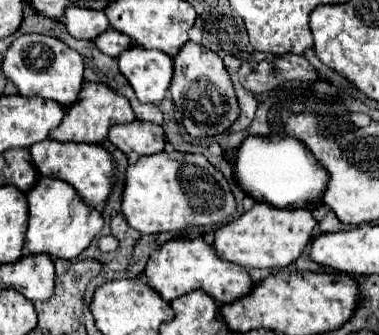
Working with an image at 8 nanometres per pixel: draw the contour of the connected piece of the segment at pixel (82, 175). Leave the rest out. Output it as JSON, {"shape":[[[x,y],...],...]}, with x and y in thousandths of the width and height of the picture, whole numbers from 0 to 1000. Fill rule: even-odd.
{"shape":[[[113,418],[103,430],[87,430],[77,442],[77,454],[82,454],[87,490],[98,496],[108,525],[150,525],[156,537],[182,543],[208,573],[208,585],[219,585],[219,597],[230,609],[261,615],[261,609],[282,603],[282,591],[298,567],[303,484],[298,484],[298,466],[266,430]]]}

